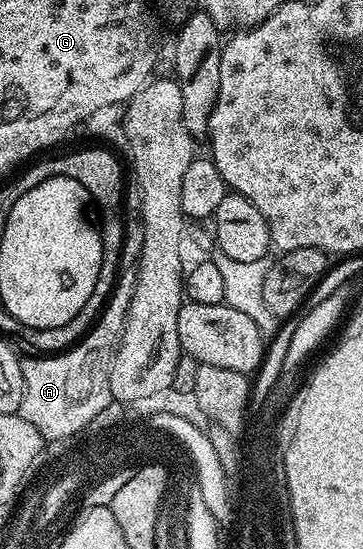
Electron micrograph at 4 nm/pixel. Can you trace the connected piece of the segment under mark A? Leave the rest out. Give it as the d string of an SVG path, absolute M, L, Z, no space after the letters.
M118 282L101 308L95 322L78 338L78 343L62 355L49 355L46 359L22 358L23 401L20 414L23 421L42 429L48 427L70 427L74 432L83 429L95 417L108 412L109 403L114 402L109 380L109 367L113 353L125 328L127 309L133 296L132 282Z

